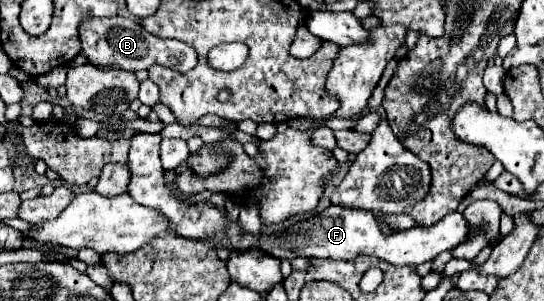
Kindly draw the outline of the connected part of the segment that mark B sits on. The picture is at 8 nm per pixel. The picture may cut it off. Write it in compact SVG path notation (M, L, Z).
M121 16L83 19L79 25L79 39L83 47L81 53L93 65L117 65L127 71L149 69L155 63L173 67L175 71L189 71L197 65L197 53L193 51L193 47L185 43L175 43L169 39L159 39L143 31L140 24Z

